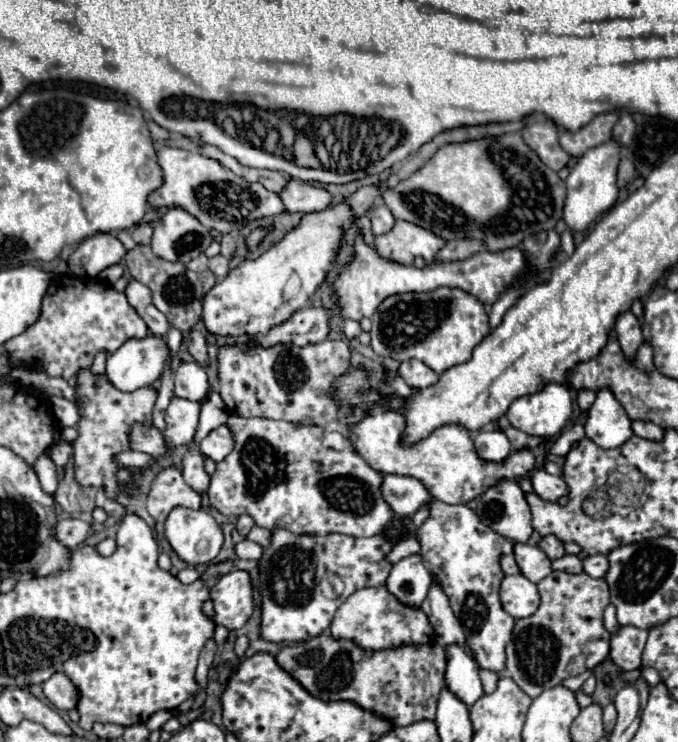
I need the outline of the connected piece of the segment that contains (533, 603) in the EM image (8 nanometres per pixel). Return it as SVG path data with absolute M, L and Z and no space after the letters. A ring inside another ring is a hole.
M506 576L500 586L500 602L512 618L528 618L538 610L540 596L536 584L526 576Z

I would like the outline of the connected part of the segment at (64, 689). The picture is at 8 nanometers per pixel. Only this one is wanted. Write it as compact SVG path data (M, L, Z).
M56 672L54 676L50 676L44 684L44 694L46 698L58 708L58 710L72 710L78 704L78 688L72 684L72 680L62 674Z

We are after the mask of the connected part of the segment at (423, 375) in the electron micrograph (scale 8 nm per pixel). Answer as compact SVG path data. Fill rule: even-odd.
M406 360L406 362L402 362L400 368L398 368L398 374L402 374L402 378L410 386L416 386L416 388L428 388L428 386L436 384L438 378L440 378L434 370L430 370L420 360Z

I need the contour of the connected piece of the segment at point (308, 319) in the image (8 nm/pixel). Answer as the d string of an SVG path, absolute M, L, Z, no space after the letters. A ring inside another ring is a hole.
M300 308L284 324L274 326L268 334L254 338L254 344L262 348L272 348L276 344L318 344L328 336L330 314L322 308Z

